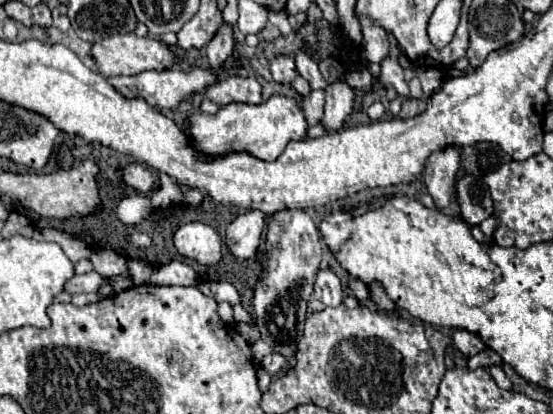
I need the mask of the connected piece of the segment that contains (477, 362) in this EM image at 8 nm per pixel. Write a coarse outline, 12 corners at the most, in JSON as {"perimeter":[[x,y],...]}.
{"perimeter":[[484,349],[470,357],[468,367],[492,367],[502,365],[502,357]]}

